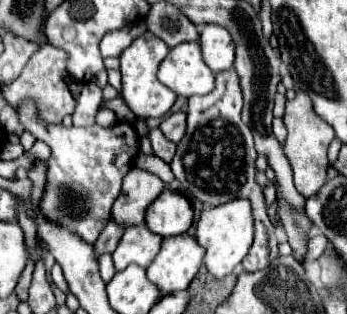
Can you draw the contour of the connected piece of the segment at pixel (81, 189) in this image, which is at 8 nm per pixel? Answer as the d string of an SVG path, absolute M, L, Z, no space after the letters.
M24 101L16 109L18 119L26 131L30 131L36 139L44 141L52 149L52 157L48 159L48 185L46 195L40 203L40 209L46 217L56 223L62 223L76 231L84 241L94 243L110 221L110 211L120 195L122 179L132 167L132 155L138 155L132 139L138 139L132 123L118 121L114 127L64 127L58 125L42 125L38 117L34 117L34 103Z

